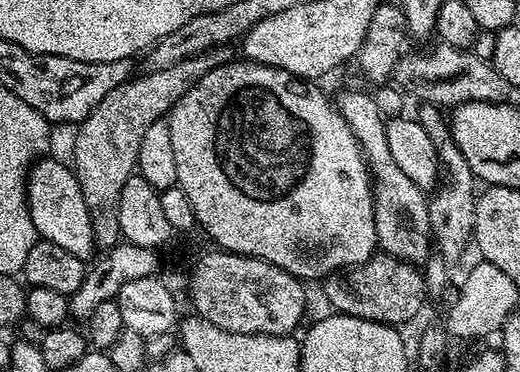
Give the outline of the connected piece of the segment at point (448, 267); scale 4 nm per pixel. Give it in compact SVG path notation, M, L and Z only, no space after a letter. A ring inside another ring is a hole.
M422 103L420 107L421 109L415 112L415 118L423 126L423 130L427 130L427 138L431 138L431 142L435 146L437 160L440 162L442 170L442 178L428 199L428 222L431 224L430 239L433 251L430 251L429 257L423 265L423 275L426 297L430 301L442 301L445 287L452 281L451 276L464 248L467 242L472 241L477 179L462 151L456 146L453 135L449 133L449 120L446 113L435 104Z

